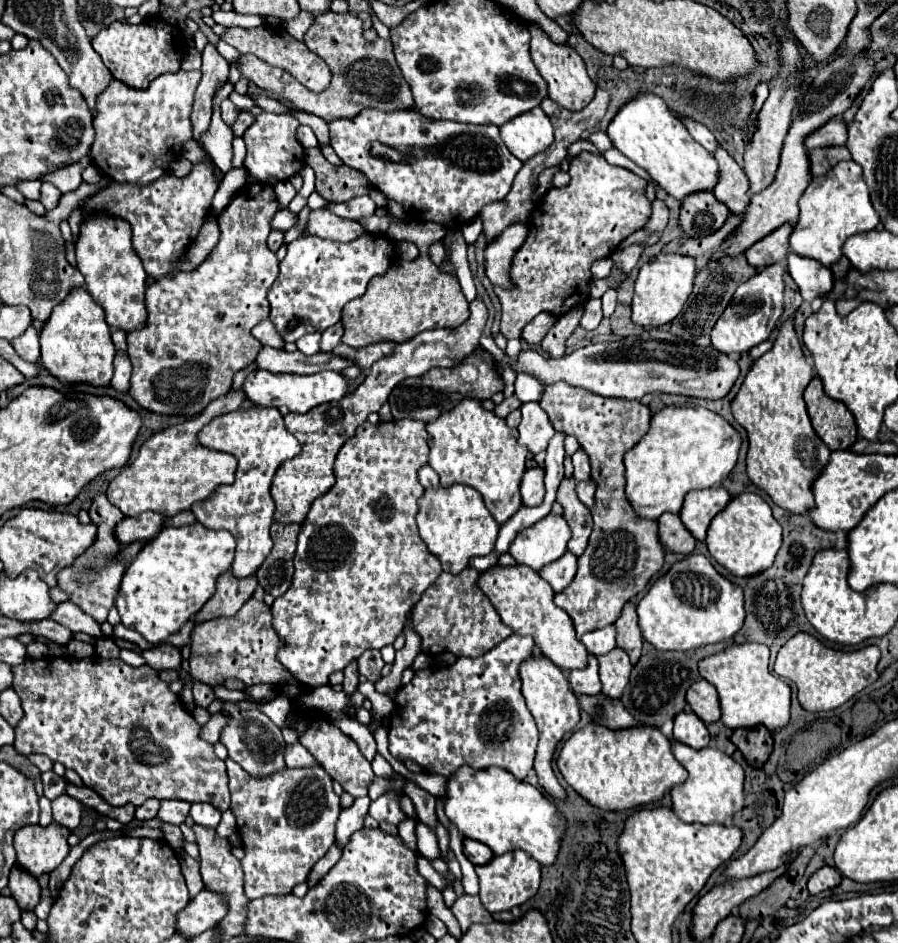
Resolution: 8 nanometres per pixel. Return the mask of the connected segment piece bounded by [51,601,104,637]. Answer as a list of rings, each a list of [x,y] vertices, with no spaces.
[[[59,603],[57,607],[55,607],[55,611],[51,613],[51,619],[53,621],[57,621],[57,623],[61,623],[61,625],[65,625],[67,629],[71,629],[71,631],[83,631],[83,633],[87,633],[87,635],[104,635],[101,633],[101,629],[99,629],[99,623],[97,621],[93,621],[91,617],[87,617],[77,605],[73,605],[73,603]]]

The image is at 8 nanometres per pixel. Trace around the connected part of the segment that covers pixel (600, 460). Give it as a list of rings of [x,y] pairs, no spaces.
[[[567,383],[545,387],[539,405],[549,413],[557,431],[575,435],[579,445],[591,459],[591,479],[597,483],[593,515],[593,533],[585,553],[577,559],[579,569],[575,579],[559,593],[555,603],[571,617],[577,639],[587,631],[607,627],[617,621],[623,605],[641,593],[649,579],[663,567],[663,545],[657,539],[657,521],[639,519],[625,499],[623,453],[631,449],[649,429],[651,411],[641,401],[607,399],[587,389]]]

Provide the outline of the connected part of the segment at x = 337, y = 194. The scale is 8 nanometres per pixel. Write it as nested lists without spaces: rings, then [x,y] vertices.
[[[319,147],[307,149],[305,155],[307,165],[311,165],[317,175],[315,191],[319,191],[319,195],[327,201],[341,203],[359,195],[367,195],[371,191],[371,185],[361,171],[355,171],[347,165],[331,165]]]

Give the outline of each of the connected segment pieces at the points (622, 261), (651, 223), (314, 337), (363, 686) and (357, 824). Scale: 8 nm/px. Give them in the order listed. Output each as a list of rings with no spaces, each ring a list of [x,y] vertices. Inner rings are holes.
[[[633,243],[633,245],[625,247],[621,253],[613,253],[611,259],[613,259],[615,265],[623,267],[623,271],[629,275],[629,271],[637,265],[637,261],[639,261],[643,249],[645,249],[645,245],[641,245],[641,243]]]
[[[655,199],[653,201],[653,213],[651,213],[651,217],[643,229],[651,235],[663,233],[663,229],[667,227],[667,221],[669,221],[669,207],[661,199]]]
[[[321,333],[303,335],[303,339],[297,341],[297,349],[305,355],[315,355],[315,353],[319,353],[319,341],[321,341]]]
[[[370,681],[359,684],[357,690],[372,703],[372,721],[369,729],[374,734],[375,728],[383,723],[385,715],[390,715],[393,712],[395,703],[393,703],[393,700],[388,695],[378,693]]]
[[[359,797],[353,801],[351,807],[341,809],[339,821],[337,821],[337,845],[345,847],[349,837],[363,827],[363,819],[367,815],[371,799],[369,797]]]

